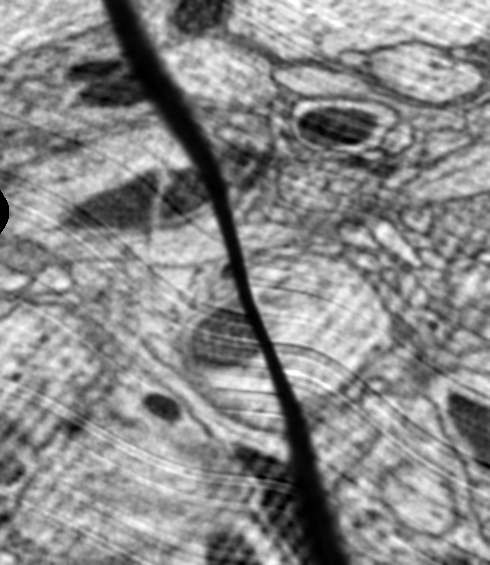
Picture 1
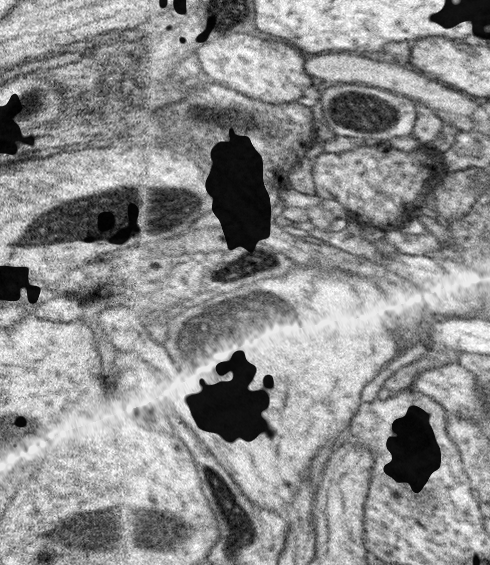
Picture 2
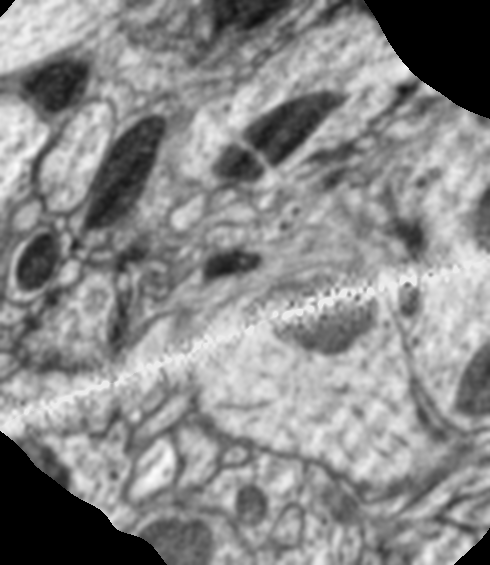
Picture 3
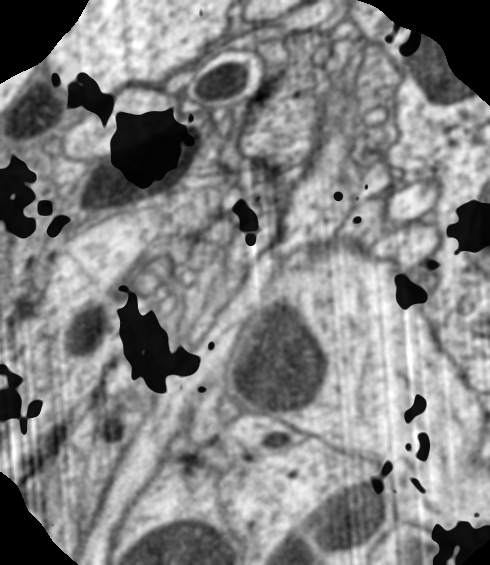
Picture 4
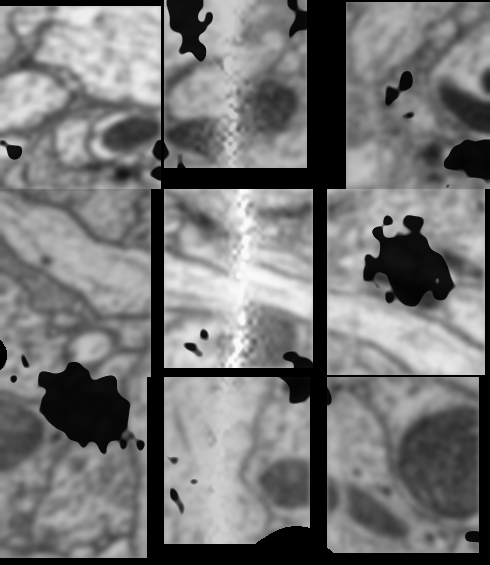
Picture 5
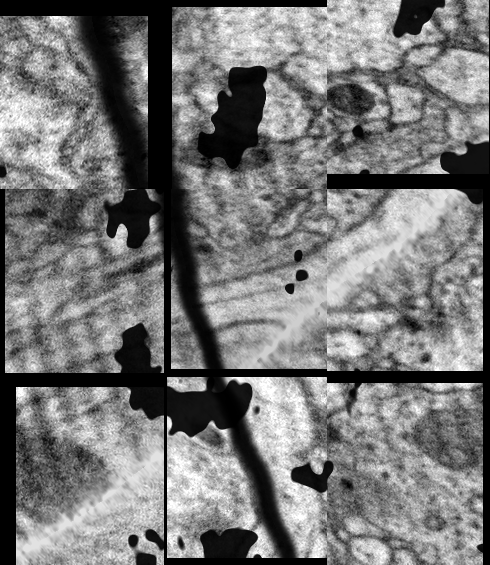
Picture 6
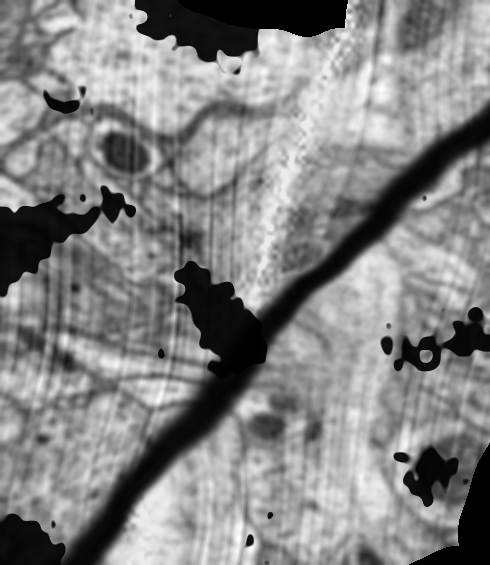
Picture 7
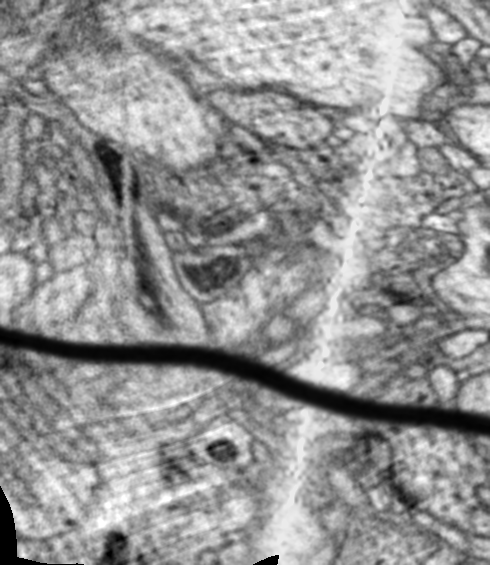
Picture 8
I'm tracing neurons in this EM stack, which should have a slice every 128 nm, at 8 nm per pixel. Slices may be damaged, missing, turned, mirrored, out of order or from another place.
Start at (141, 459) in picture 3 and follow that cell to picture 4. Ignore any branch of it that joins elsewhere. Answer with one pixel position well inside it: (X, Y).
(411, 203)

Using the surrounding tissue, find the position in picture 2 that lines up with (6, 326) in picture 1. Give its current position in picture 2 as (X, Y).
(1, 340)

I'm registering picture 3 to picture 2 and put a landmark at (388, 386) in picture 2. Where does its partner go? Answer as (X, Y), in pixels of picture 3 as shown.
(227, 454)

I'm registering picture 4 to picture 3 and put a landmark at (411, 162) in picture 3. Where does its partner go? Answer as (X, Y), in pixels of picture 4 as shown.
(116, 457)

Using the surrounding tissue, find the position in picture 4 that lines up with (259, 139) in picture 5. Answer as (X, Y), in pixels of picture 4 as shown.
(148, 207)

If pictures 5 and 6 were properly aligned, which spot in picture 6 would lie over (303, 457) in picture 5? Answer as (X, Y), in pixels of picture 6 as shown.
(191, 496)

